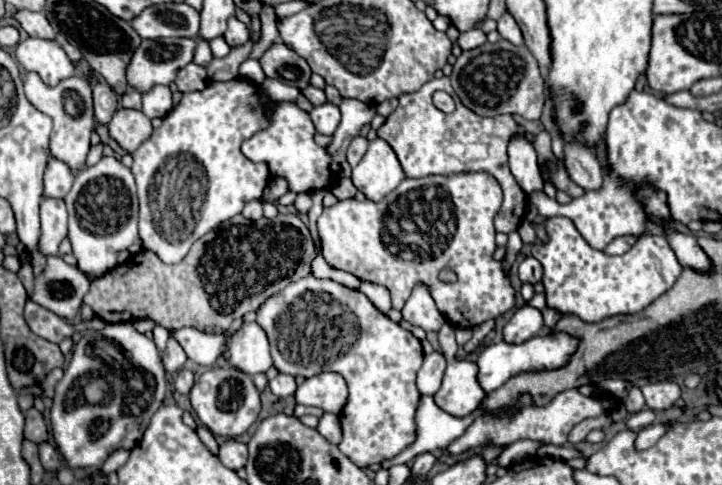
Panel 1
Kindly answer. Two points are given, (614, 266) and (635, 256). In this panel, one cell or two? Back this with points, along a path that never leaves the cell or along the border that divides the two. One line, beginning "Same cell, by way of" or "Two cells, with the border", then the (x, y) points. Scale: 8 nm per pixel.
Same cell, by way of (620, 276)

